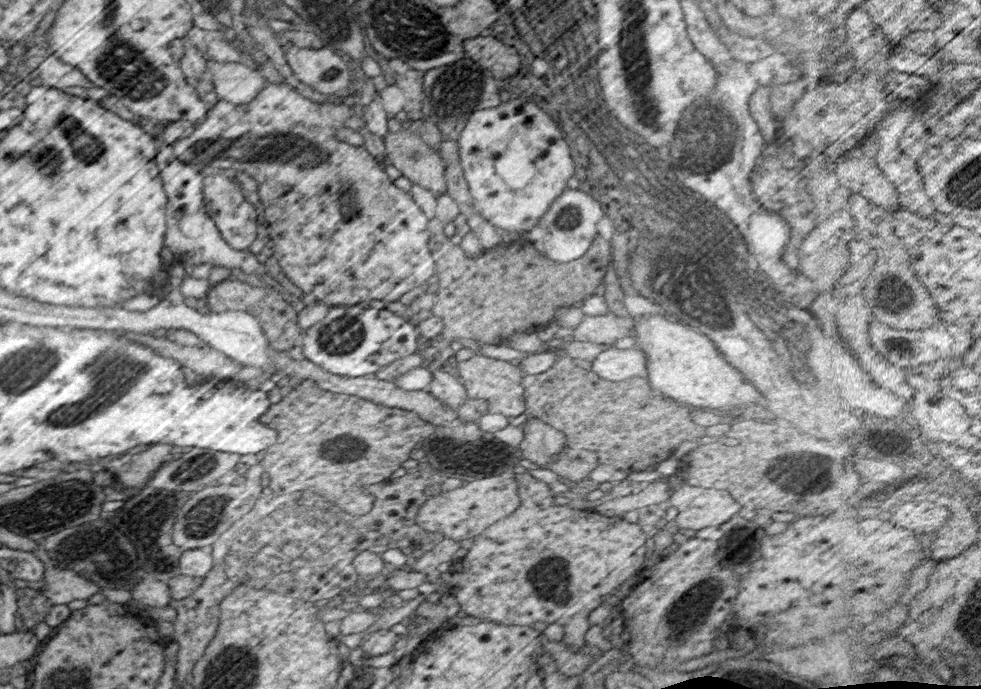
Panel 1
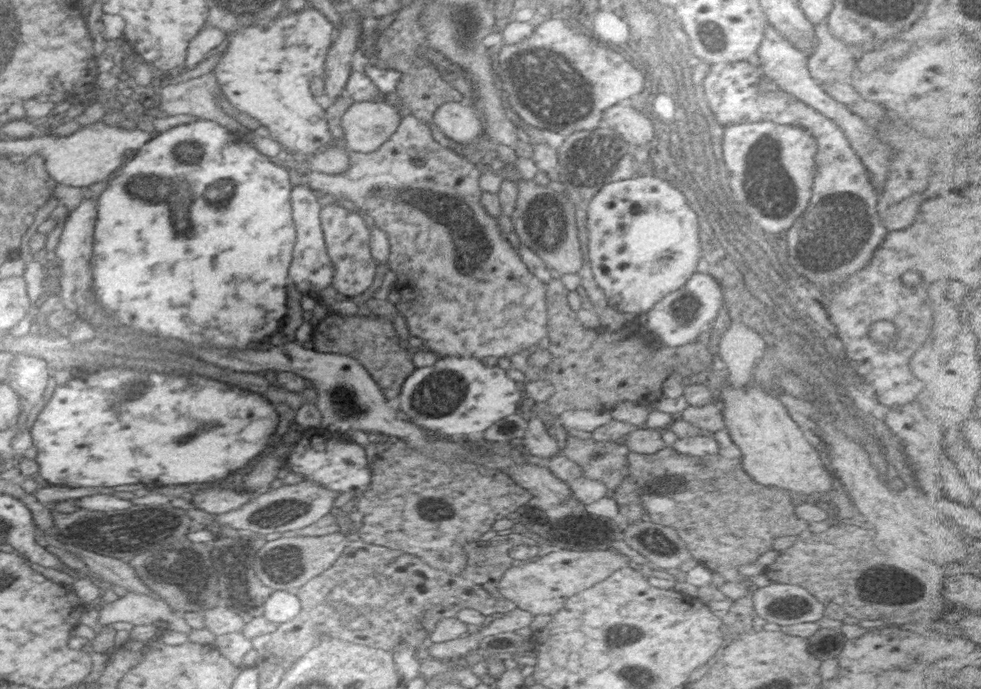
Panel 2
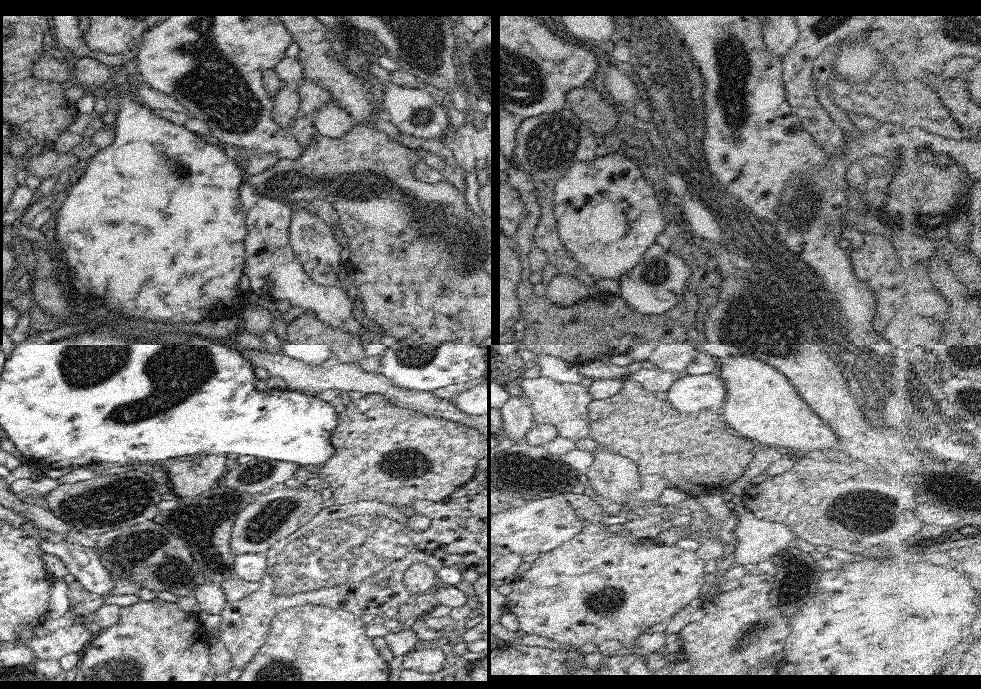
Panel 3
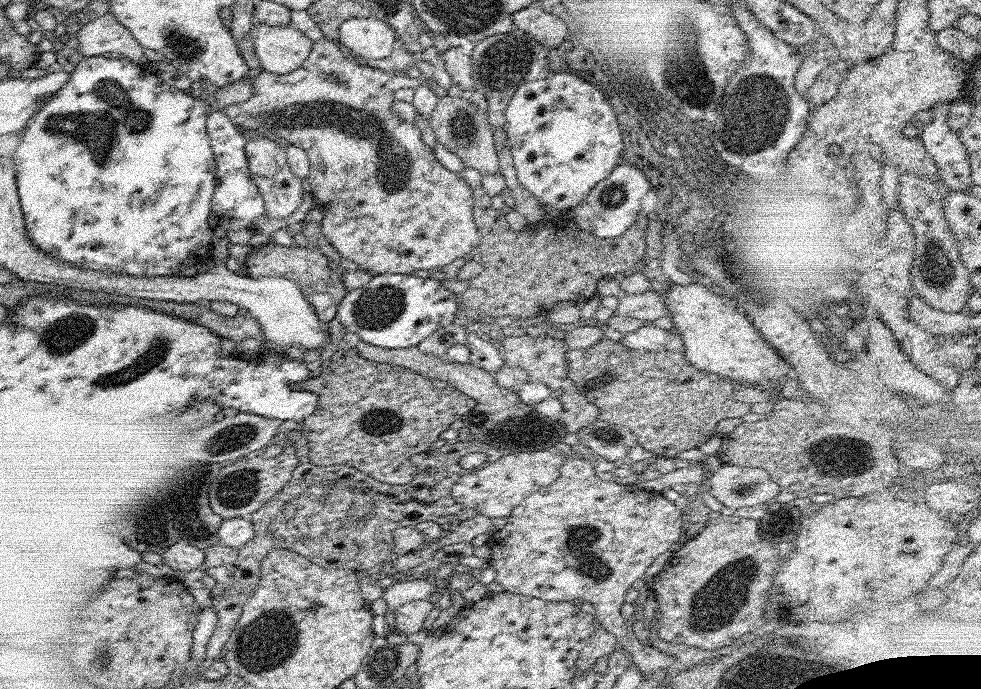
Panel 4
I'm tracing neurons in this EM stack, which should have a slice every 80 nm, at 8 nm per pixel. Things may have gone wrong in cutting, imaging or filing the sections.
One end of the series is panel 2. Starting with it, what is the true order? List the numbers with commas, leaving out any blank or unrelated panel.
2, 4, 1, 3

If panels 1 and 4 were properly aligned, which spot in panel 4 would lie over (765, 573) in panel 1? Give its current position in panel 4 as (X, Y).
(803, 554)

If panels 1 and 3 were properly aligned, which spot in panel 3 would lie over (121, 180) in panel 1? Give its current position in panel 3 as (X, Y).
(207, 204)

